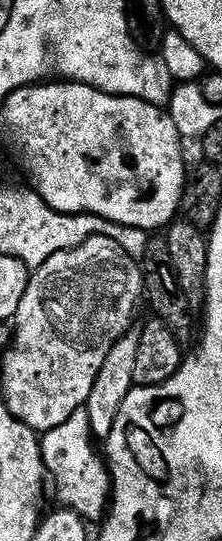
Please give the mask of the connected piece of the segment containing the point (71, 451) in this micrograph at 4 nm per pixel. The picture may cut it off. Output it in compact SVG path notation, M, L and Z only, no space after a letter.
M81 409L69 417L57 429L42 436L43 464L47 466L50 482L55 482L55 491L64 508L76 511L85 521L102 520L109 511L109 468L95 452L91 426L86 410Z

